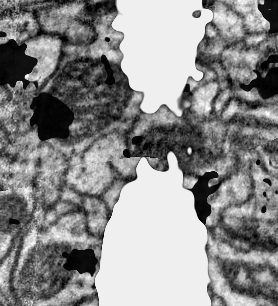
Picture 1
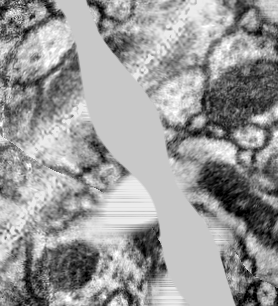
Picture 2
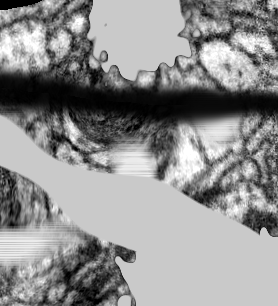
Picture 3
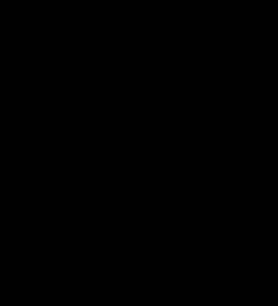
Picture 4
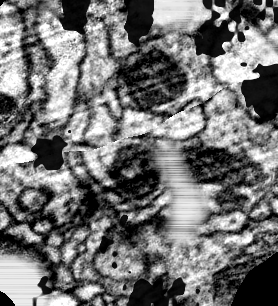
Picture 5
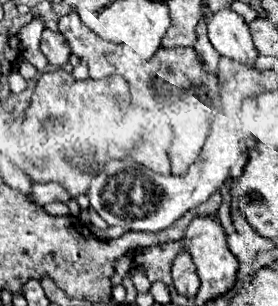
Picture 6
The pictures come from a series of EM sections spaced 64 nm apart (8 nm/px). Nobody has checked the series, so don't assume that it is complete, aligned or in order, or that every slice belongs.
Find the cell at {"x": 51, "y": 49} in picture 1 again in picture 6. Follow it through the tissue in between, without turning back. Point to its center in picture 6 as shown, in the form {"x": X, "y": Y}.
{"x": 228, "y": 34}

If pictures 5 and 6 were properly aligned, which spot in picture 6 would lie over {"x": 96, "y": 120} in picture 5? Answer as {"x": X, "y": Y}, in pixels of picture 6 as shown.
{"x": 171, "y": 153}

